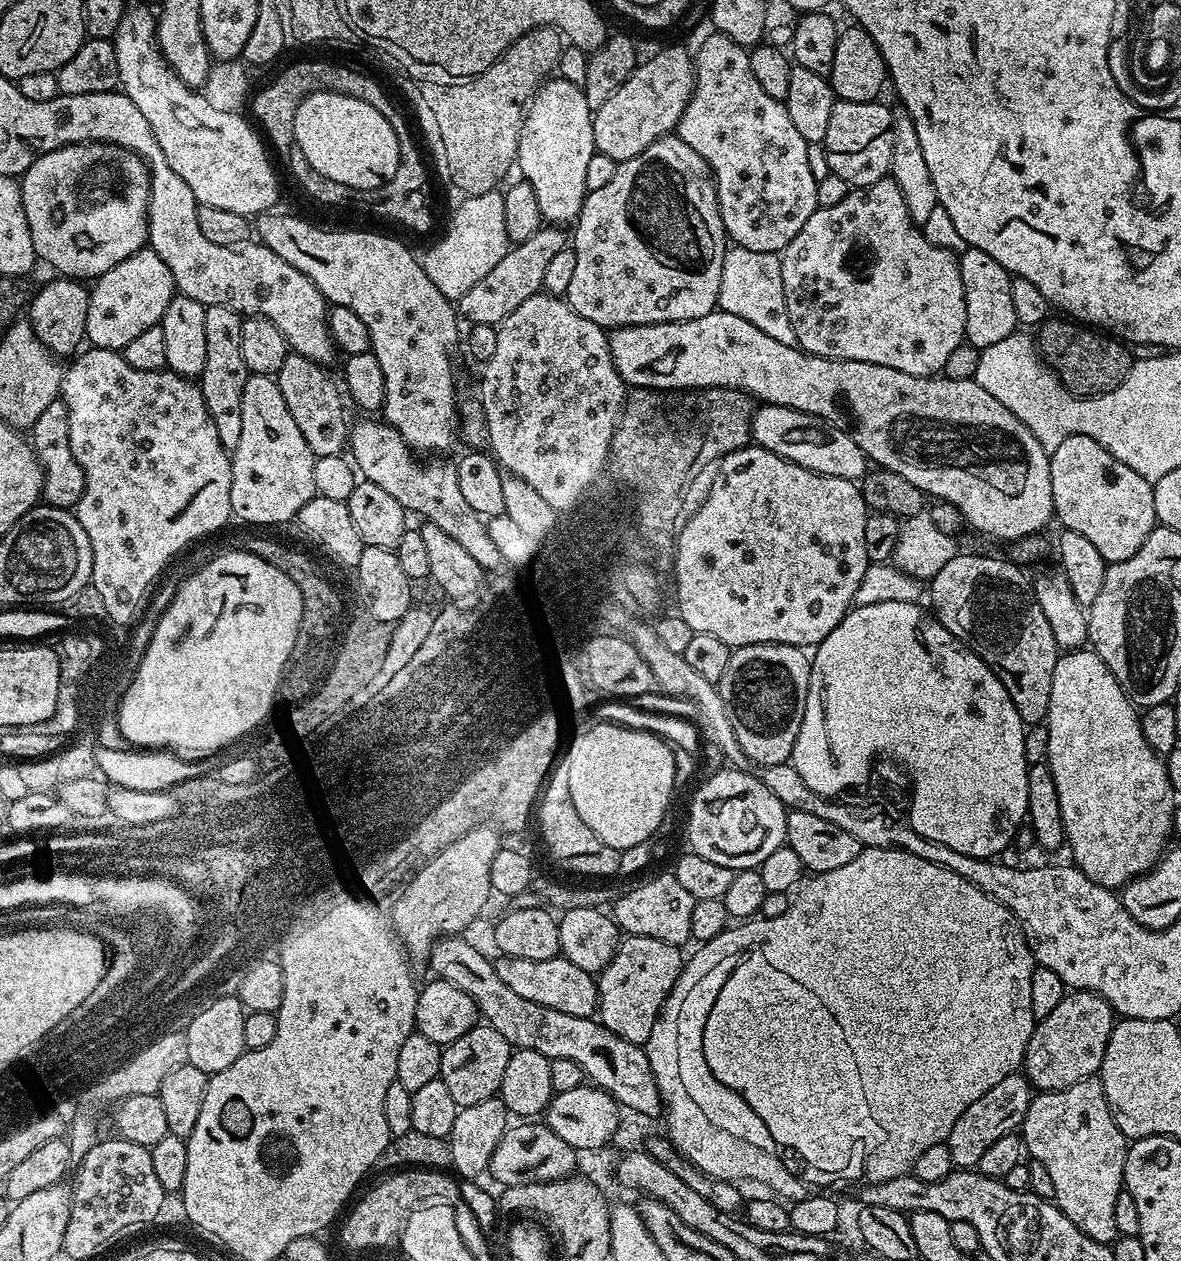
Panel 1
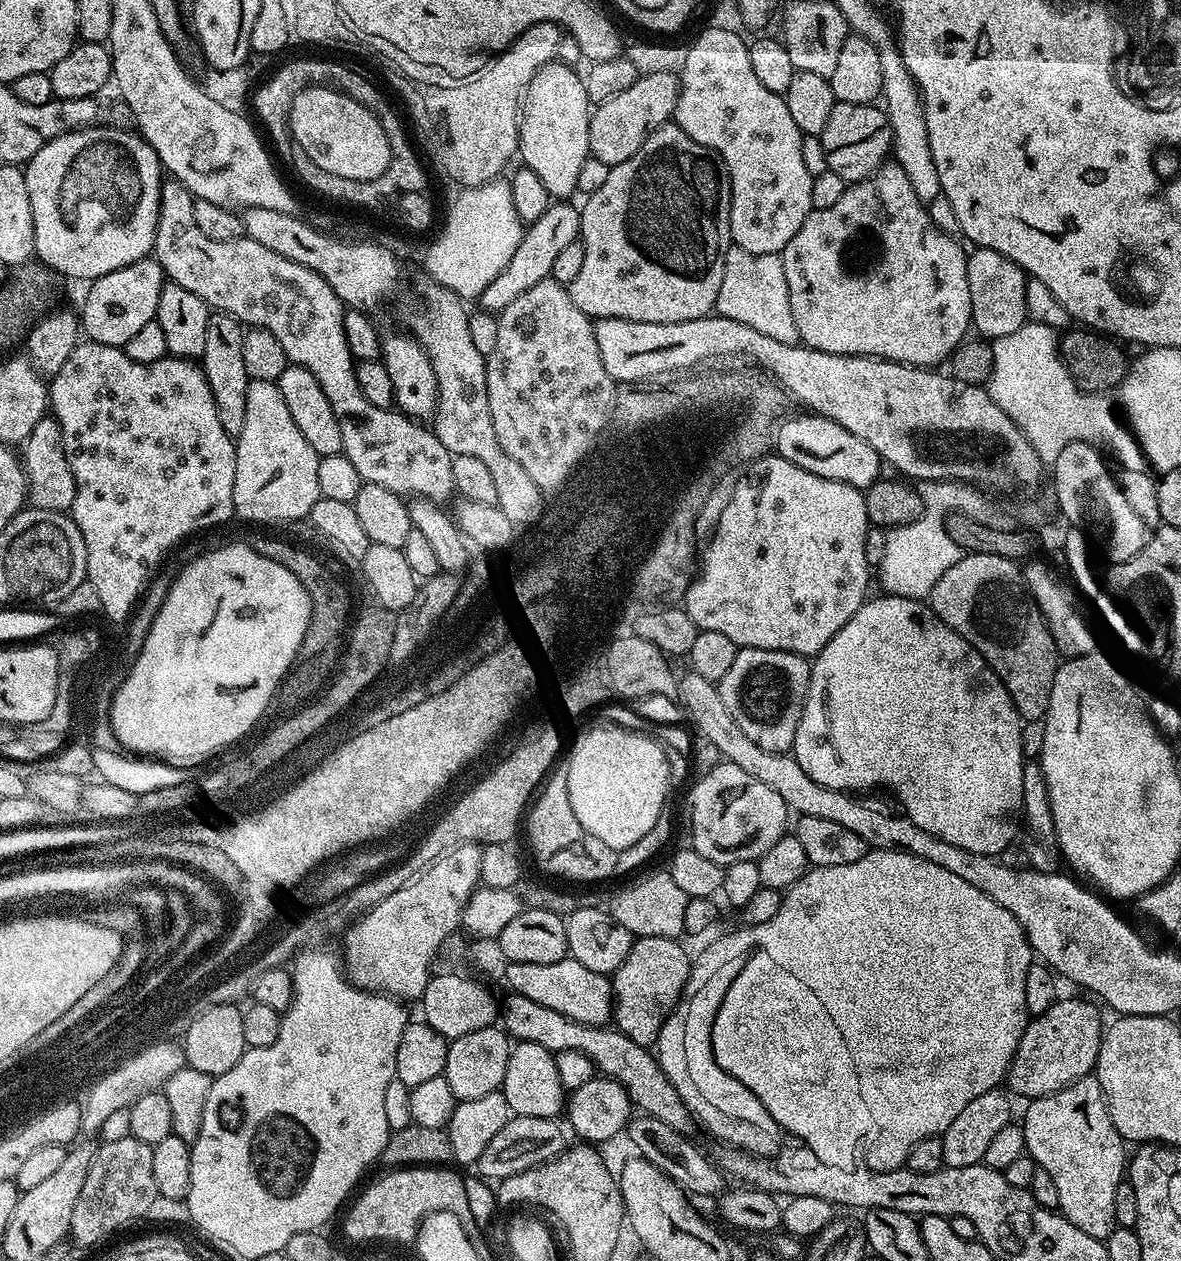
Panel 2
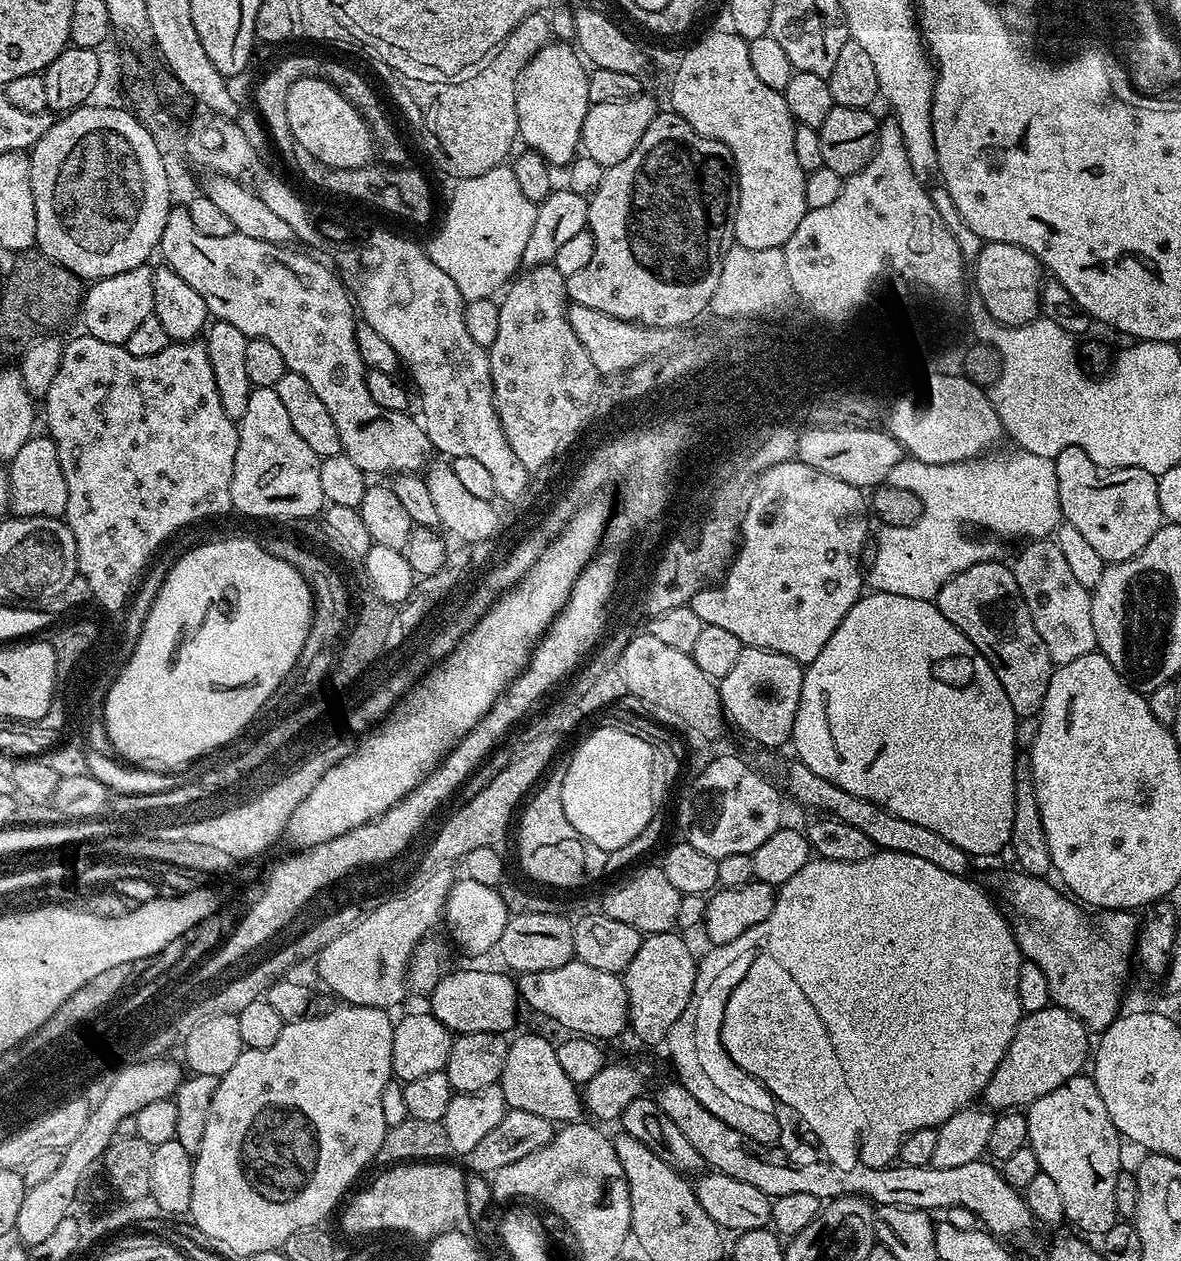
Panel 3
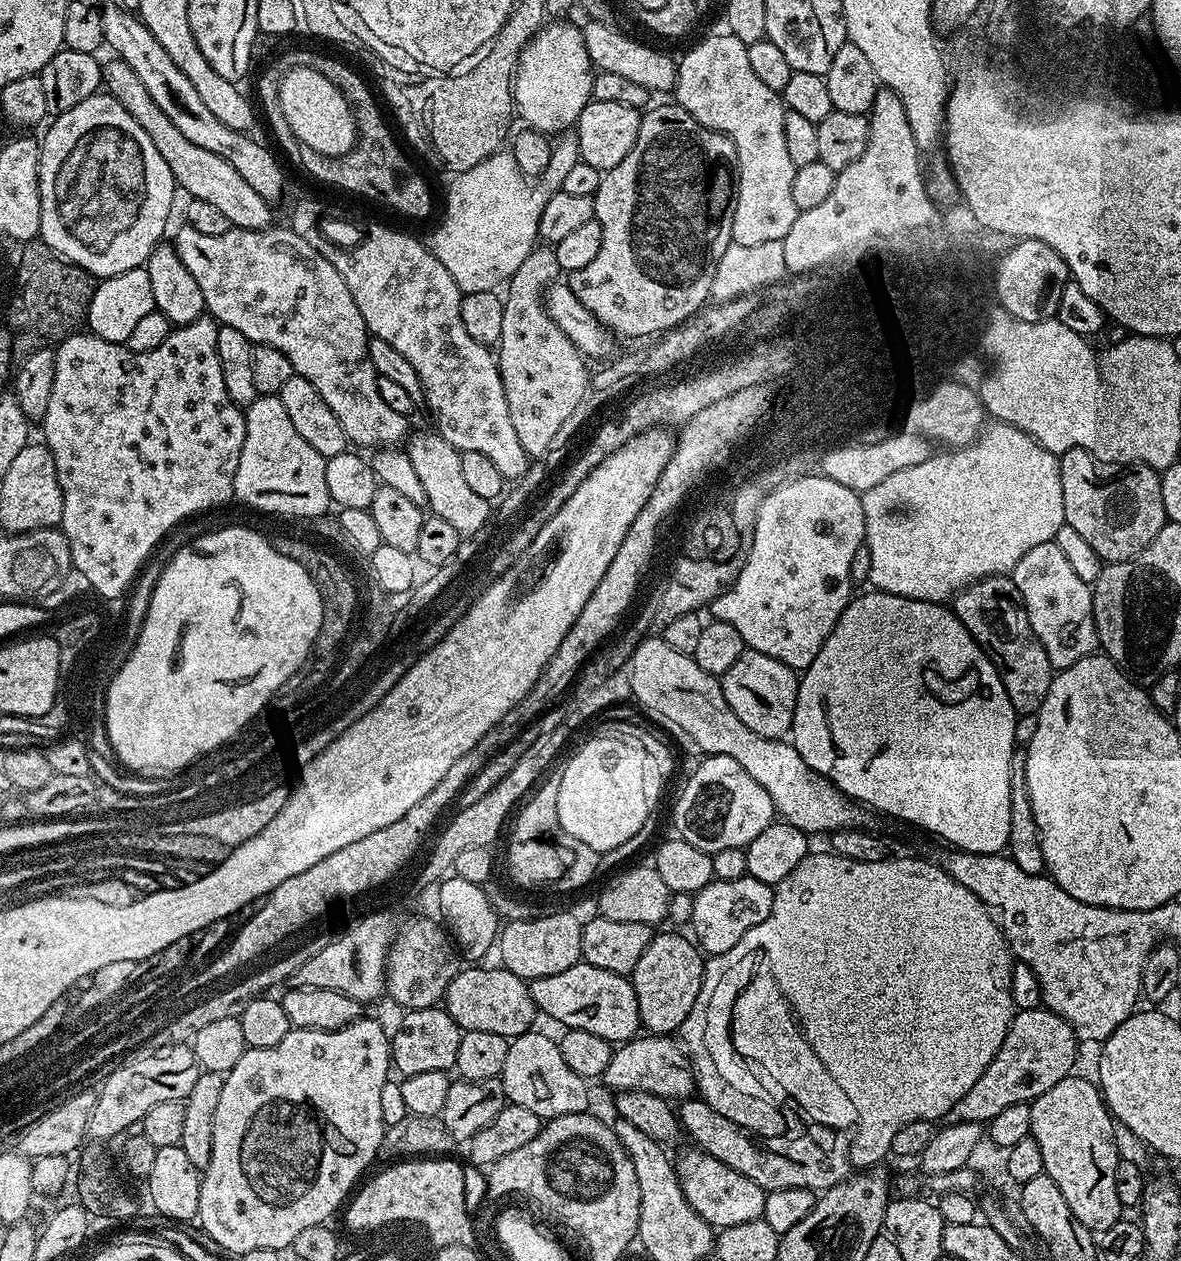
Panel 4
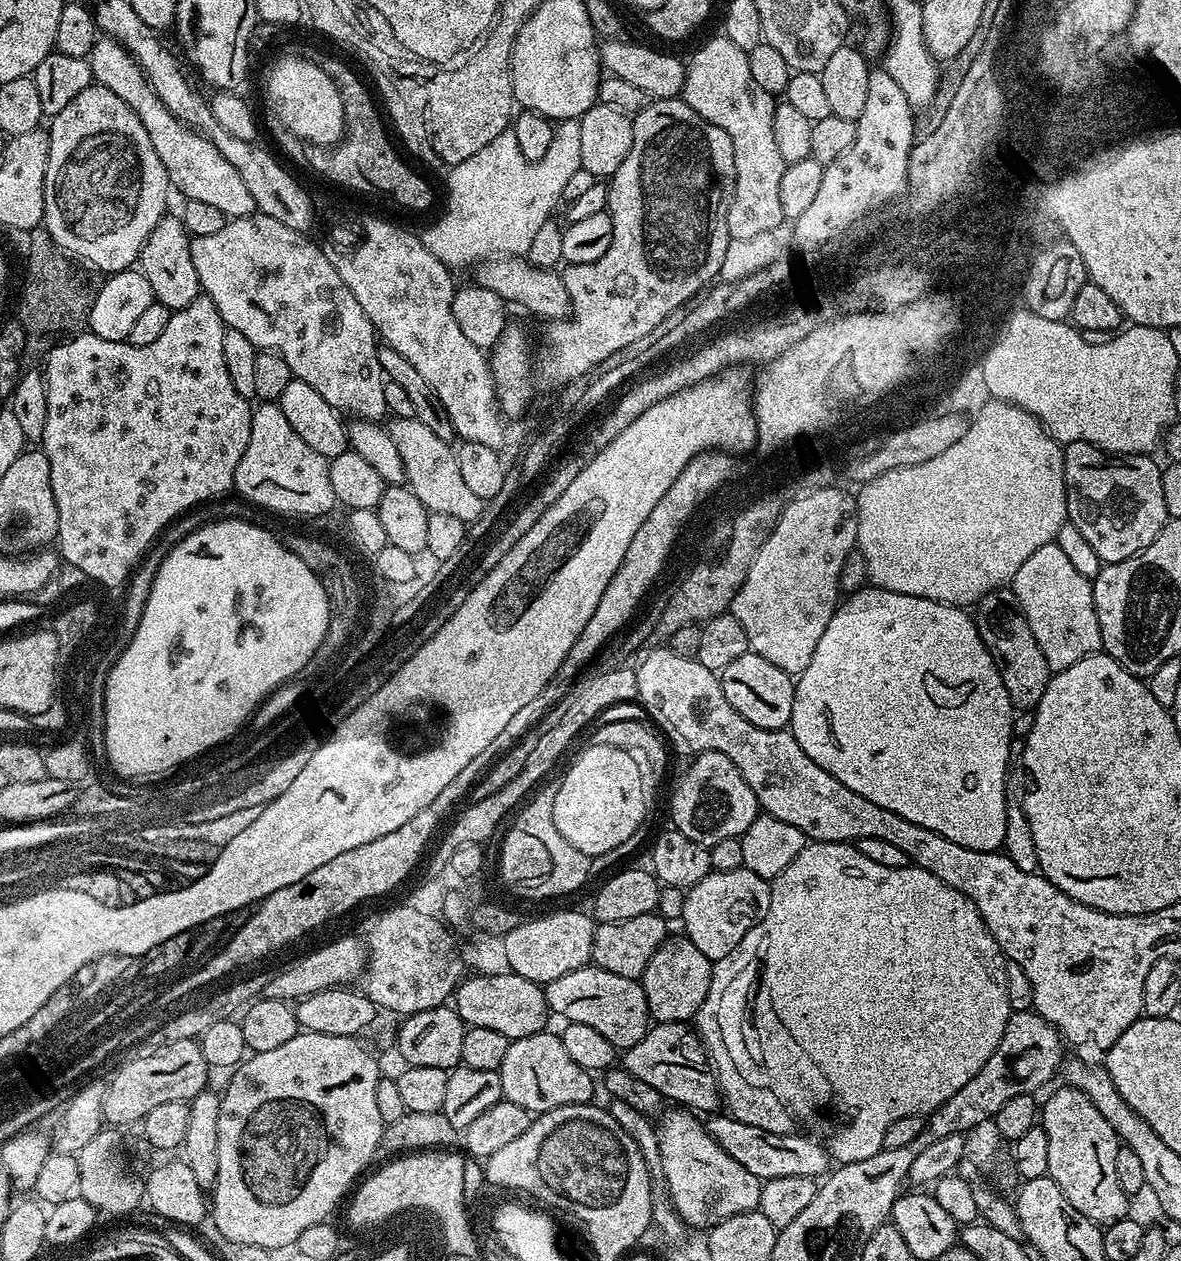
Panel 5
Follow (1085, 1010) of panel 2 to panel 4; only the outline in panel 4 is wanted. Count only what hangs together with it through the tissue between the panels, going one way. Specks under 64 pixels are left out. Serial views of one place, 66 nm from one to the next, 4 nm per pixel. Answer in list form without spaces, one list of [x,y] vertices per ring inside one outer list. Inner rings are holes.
[[[1021,1008],[1012,1017],[1006,1038],[994,1054],[990,1066],[982,1072],[982,1078],[970,1086],[970,1094],[962,1094],[954,1106],[950,1106],[946,1117],[947,1123],[961,1124],[974,1122],[984,1126],[1006,1106],[1031,1104],[1050,1086],[1062,1082],[1062,1078],[1073,1075],[1076,1064],[1076,1029],[1071,1028],[1058,1014],[1049,1008]]]

